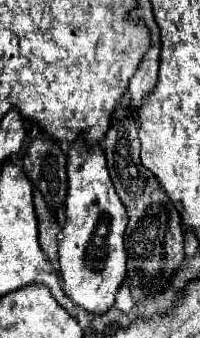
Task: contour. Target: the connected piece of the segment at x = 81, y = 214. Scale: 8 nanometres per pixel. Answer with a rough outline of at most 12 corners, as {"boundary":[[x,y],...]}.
{"boundary":[[69,149],[63,293],[103,315],[127,275],[127,213],[103,151]]}

